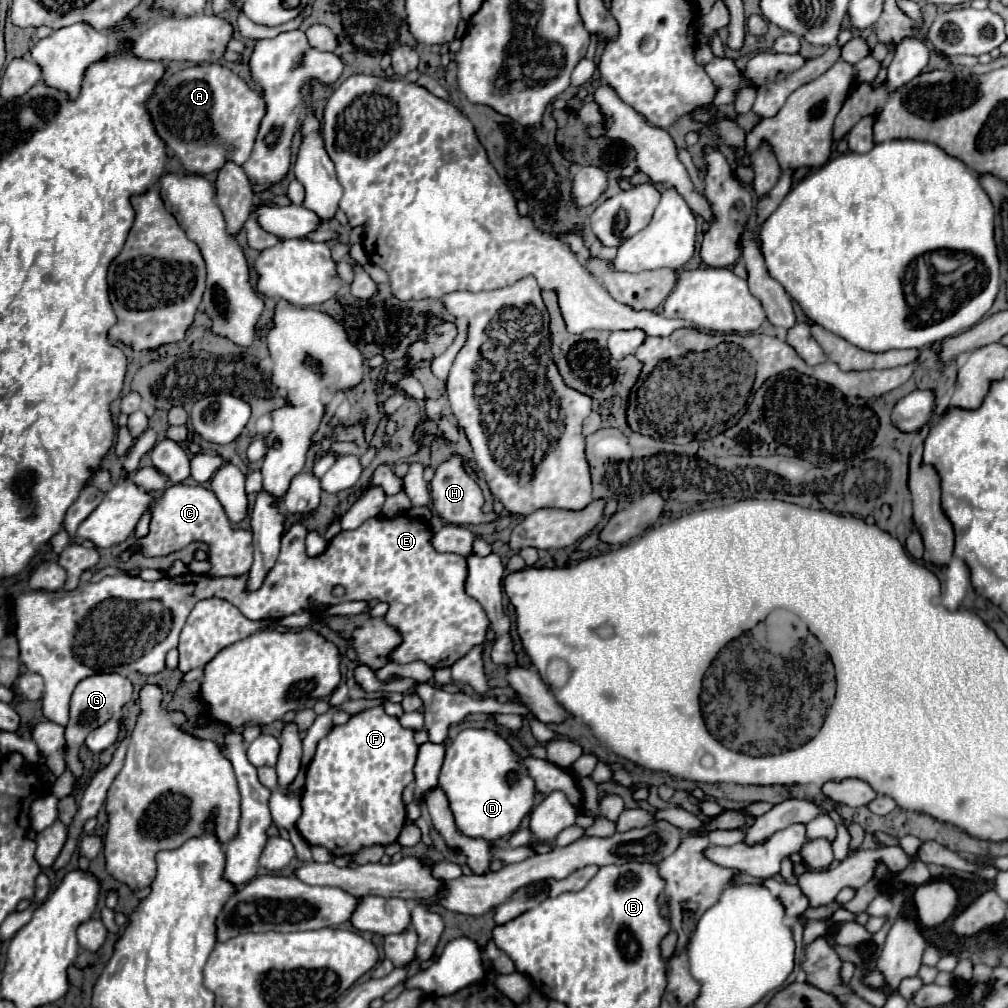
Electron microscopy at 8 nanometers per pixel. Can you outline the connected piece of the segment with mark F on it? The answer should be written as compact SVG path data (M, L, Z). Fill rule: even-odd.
M374 706L360 714L354 714L346 724L334 726L328 736L318 742L316 756L306 772L306 786L302 794L302 816L298 830L308 844L326 846L334 856L354 854L364 846L386 846L396 842L404 820L406 808L402 802L402 790L414 780L414 762L418 744L414 742L414 730L404 728L398 718L388 716L384 706Z

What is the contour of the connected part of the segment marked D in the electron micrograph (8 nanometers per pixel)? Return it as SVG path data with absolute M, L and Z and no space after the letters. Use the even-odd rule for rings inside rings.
M472 728L462 730L462 732L456 736L456 740L450 742L450 744L446 746L446 758L444 758L444 764L442 764L442 770L440 770L440 780L438 780L438 784L440 784L440 788L442 788L442 790L446 792L446 796L448 796L448 802L450 802L450 810L452 810L452 814L454 814L456 828L458 828L464 836L470 836L470 838L484 838L486 842L496 842L496 840L500 840L500 838L504 838L504 836L510 836L514 830L518 830L522 818L532 810L534 792L536 792L536 790L534 790L534 780L528 776L528 770L516 760L512 748L510 748L496 732L492 732L492 730L472 730Z

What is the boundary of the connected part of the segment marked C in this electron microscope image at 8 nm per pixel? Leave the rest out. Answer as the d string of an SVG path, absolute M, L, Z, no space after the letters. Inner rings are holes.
M174 484L164 490L162 498L156 502L150 522L150 534L140 540L140 544L132 544L120 554L120 560L126 562L132 554L142 550L146 556L162 556L174 550L188 546L190 542L204 542L210 548L210 564L208 576L214 578L222 576L244 576L252 566L252 532L248 530L234 530L230 520L214 496L212 490L204 490L204 486L188 486L188 484Z

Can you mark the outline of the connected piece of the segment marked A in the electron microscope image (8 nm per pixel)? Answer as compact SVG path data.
M214 62L196 64L162 78L148 100L148 110L158 136L188 166L188 174L206 176L218 172L226 162L242 166L250 158L266 104L260 90L250 88L230 68Z

